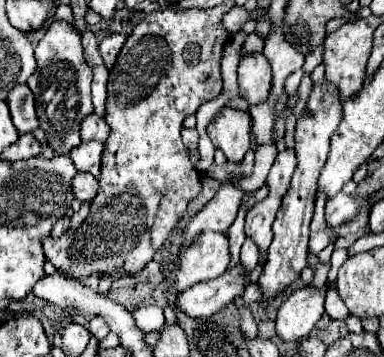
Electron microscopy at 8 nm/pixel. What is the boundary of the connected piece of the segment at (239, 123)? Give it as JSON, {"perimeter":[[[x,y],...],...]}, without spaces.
{"perimeter":[[[222,107],[208,125],[208,137],[228,161],[238,163],[250,149],[250,115],[248,111]]]}

